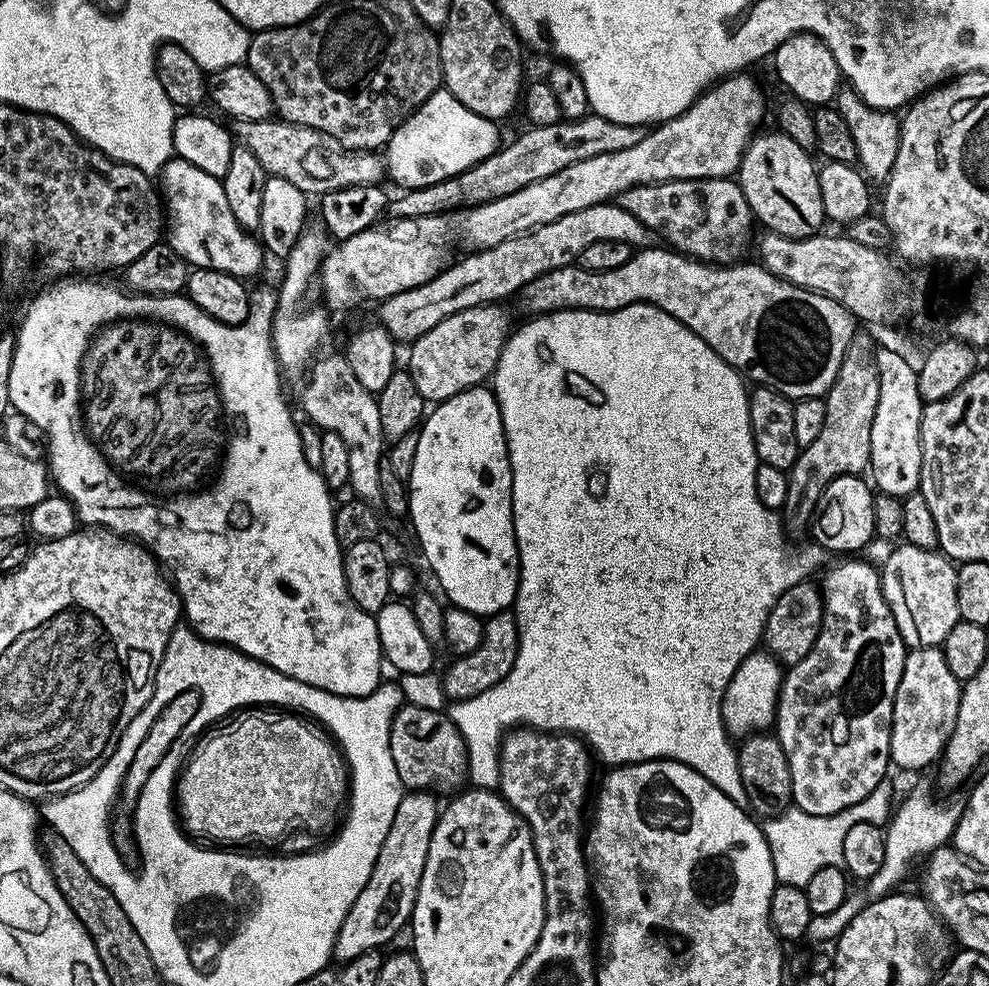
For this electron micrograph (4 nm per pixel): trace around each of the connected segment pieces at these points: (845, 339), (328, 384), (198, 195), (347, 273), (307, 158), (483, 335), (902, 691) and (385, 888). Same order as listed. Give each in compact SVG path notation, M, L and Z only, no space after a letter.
M668 246L656 247L633 251L626 266L617 266L614 270L586 270L579 263L550 270L550 274L542 274L534 278L534 282L524 285L524 304L532 314L558 312L562 308L617 312L626 306L653 304L698 334L698 338L702 338L702 342L706 342L706 346L717 352L741 377L749 381L752 379L753 385L775 388L793 402L811 396L823 397L830 390L834 378L838 378L846 350L858 331L856 317L841 304L834 302L834 298L779 280L774 273L767 272L756 262L733 262L725 266L697 260Z
M347 355L324 356L312 368L312 377L304 384L304 412L317 424L317 429L338 434L342 442L346 442L346 451L350 457L350 478L347 485L353 488L355 499L364 500L376 506L382 501L382 482L378 479L380 463L386 458L386 441L382 430L382 418L378 418L378 402L376 396L354 374L348 365Z
M179 158L167 160L158 173L158 188L166 209L166 240L172 249L192 268L213 268L231 276L249 278L264 267L265 249L251 231L239 224L230 214L230 202L226 202L224 185L219 179Z
M752 74L725 76L723 80L701 92L700 97L681 116L665 120L664 123L645 131L638 146L618 150L615 154L598 154L594 158L586 158L586 162L574 162L574 166L566 166L566 170L558 170L558 174L550 174L550 178L538 178L538 182L530 182L530 186L522 186L522 190L514 190L514 194L477 204L475 208L457 210L451 215L393 219L389 228L373 226L362 230L362 234L354 234L339 241L335 245L337 248L333 252L331 249L320 264L318 288L322 293L323 303L329 309L335 310L352 308L355 304L362 303L364 296L368 300L379 302L394 294L402 294L402 290L410 290L414 286L430 282L441 270L453 263L452 251L455 250L456 244L461 244L464 250L498 246L498 242L506 242L523 232L546 226L546 222L566 218L566 214L574 214L574 210L586 210L586 206L607 204L639 184L661 184L671 180L723 180L731 177L739 169L748 143L757 135L761 127L759 124L764 120L764 92L756 85L755 78L748 75Z
M279 118L237 120L234 136L246 150L250 150L250 154L254 154L254 158L258 158L258 162L262 162L264 172L286 178L286 182L298 186L298 190L306 194L323 194L359 184L380 184L386 176L384 158L379 151L346 150L330 138L330 134L322 134L322 130L310 126L291 124Z
M500 302L470 306L470 310L442 318L442 322L426 330L422 338L411 341L406 371L410 378L414 378L414 386L418 386L418 394L422 394L426 402L439 402L468 388L483 385L487 381L484 379L495 373L504 343L514 328L504 307Z
M939 647L914 648L905 655L902 682L898 682L898 694L894 694L890 730L891 763L895 767L897 764L900 768L928 768L941 759L955 730L961 687L961 681L950 674Z
M408 790L401 795L400 801L398 802L398 810L394 810L394 822L390 822L390 831L386 833L386 842L382 842L382 846L378 850L378 858L374 862L374 866L372 867L372 873L370 874L370 878L366 882L366 886L362 886L362 890L358 894L358 898L354 898L354 902L350 906L350 910L346 914L346 918L342 922L342 926L338 930L338 938L336 939L336 945L332 948L332 955L335 957L337 961L347 962L349 960L353 960L354 958L358 958L362 954L366 954L367 952L374 952L380 949L383 949L383 944L388 944L392 939L395 938L396 935L399 934L400 931L405 931L406 925L412 919L412 911L414 910L414 902L416 901L416 891L418 890L418 886L422 882L422 870L426 866L426 854L430 854L430 838L434 834L434 826L436 825L436 820L440 817L442 808L438 803L436 805L437 797L433 795L431 791L428 790Z

